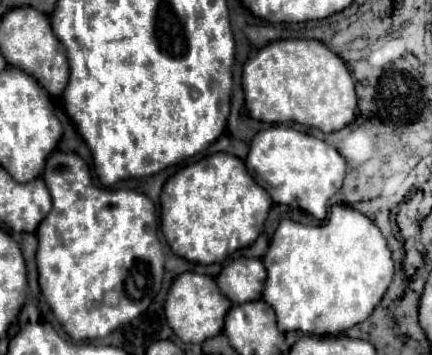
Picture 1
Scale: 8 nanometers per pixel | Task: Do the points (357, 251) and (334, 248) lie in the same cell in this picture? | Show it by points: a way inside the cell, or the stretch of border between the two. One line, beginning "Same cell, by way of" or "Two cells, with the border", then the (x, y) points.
Same cell, by way of (331, 259)

